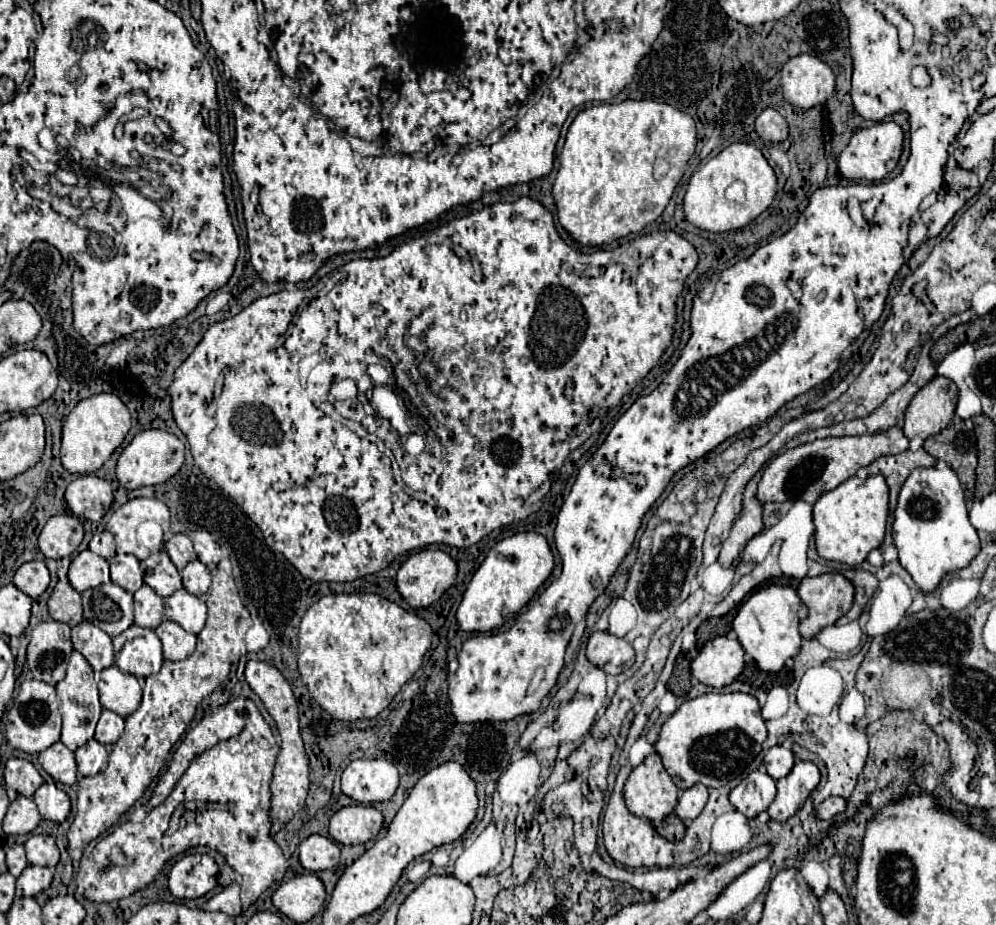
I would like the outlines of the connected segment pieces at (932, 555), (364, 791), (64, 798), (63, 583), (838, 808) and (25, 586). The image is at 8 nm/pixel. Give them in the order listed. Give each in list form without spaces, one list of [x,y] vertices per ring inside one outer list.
[[[944,462],[912,470],[902,484],[892,520],[892,538],[898,560],[922,592],[932,592],[944,574],[964,568],[980,550],[980,540],[968,520],[964,492],[956,472]]]
[[[384,758],[352,760],[342,772],[342,792],[356,802],[386,802],[398,788],[398,770]]]
[[[42,784],[32,800],[38,806],[38,812],[42,818],[52,820],[52,822],[64,822],[66,816],[70,814],[70,798],[64,790],[56,788],[54,784]]]
[[[60,580],[48,600],[50,616],[58,622],[66,622],[68,626],[80,624],[82,618],[82,598],[80,594],[70,586],[68,580]]]
[[[826,798],[826,800],[818,806],[816,816],[822,818],[822,820],[828,820],[828,818],[844,812],[844,808],[846,808],[846,800],[844,800],[844,798]]]
[[[40,560],[22,564],[14,574],[14,586],[20,588],[30,598],[38,598],[48,588],[48,584],[50,584],[50,572],[46,564]]]

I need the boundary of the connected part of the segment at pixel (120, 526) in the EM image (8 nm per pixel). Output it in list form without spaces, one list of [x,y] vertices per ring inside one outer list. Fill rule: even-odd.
[[[134,498],[124,506],[112,512],[106,522],[108,532],[116,540],[116,552],[134,554],[138,560],[146,560],[154,548],[146,546],[144,540],[138,540],[136,530],[142,522],[158,522],[164,532],[170,528],[170,510],[156,498]]]

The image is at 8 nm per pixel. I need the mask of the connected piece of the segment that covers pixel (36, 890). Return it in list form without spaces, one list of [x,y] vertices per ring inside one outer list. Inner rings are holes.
[[[28,866],[16,880],[16,896],[36,896],[52,882],[52,870],[44,866]]]

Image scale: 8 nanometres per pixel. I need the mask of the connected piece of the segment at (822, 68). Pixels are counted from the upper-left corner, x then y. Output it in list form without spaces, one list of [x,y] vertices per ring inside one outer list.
[[[794,56],[782,68],[782,92],[790,104],[814,108],[832,96],[834,72],[816,56]]]

